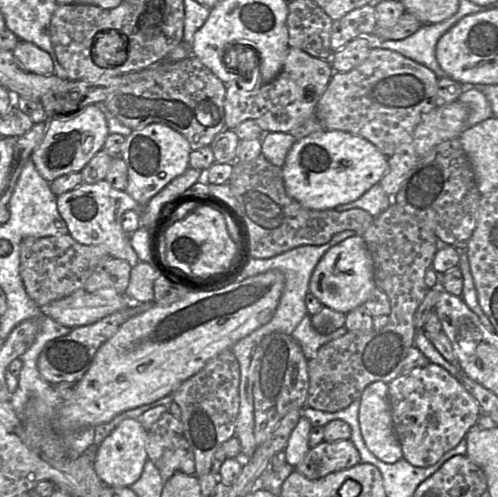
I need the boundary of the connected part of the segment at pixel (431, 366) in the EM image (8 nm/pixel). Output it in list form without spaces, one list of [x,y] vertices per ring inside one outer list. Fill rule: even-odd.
[[[432,362],[402,373],[389,382],[388,397],[403,459],[417,467],[428,467],[438,462],[466,437],[481,415],[477,401],[460,381]]]

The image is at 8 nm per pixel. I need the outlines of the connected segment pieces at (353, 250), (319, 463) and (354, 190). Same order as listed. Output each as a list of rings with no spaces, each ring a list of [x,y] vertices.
[[[355,235],[330,248],[316,265],[309,282],[309,291],[323,306],[344,314],[364,305],[376,284],[374,262],[362,236]]]
[[[350,439],[322,441],[309,449],[295,469],[308,479],[315,480],[360,462],[360,453]]]
[[[323,130],[297,140],[288,152],[282,166],[287,194],[303,207],[311,210],[335,209],[338,205],[359,199],[372,186],[380,183],[388,169],[388,157],[371,142],[362,137],[336,130]]]

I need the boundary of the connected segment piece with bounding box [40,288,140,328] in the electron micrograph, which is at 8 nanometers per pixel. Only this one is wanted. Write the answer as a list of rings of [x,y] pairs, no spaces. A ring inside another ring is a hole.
[[[102,288],[90,293],[80,289],[40,307],[41,313],[70,328],[92,324],[116,311],[140,302],[119,294],[114,288]]]

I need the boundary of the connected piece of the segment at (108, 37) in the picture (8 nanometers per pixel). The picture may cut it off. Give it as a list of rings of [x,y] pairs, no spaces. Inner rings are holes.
[[[108,30],[95,36],[92,60],[101,68],[115,68],[125,61],[126,48],[119,31]]]

